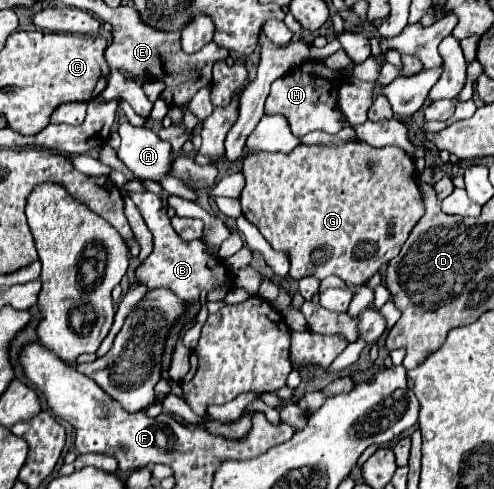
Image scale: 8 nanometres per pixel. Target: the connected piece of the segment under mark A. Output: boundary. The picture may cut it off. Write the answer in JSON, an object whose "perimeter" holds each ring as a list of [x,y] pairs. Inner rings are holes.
{"perimeter":[[[130,122],[126,124],[120,124],[120,130],[118,130],[120,138],[122,138],[122,144],[118,148],[118,158],[124,162],[124,166],[134,174],[136,180],[144,182],[144,180],[154,180],[162,186],[162,198],[170,198],[170,196],[180,196],[180,198],[186,198],[186,200],[196,200],[196,192],[184,184],[180,178],[170,178],[170,168],[172,168],[172,150],[170,150],[170,142],[162,140],[156,132],[152,132],[150,128],[142,126],[142,128],[136,128],[132,126]]]}

